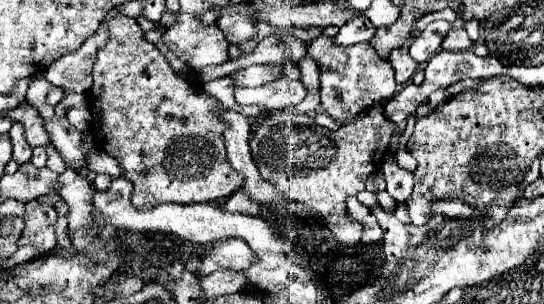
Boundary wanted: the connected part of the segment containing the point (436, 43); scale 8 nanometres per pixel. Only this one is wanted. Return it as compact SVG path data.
M433 21L433 23L429 23L419 33L419 37L413 41L413 45L409 47L411 57L417 63L427 63L437 51L441 51L441 41L445 39L449 29L451 29L449 21Z

